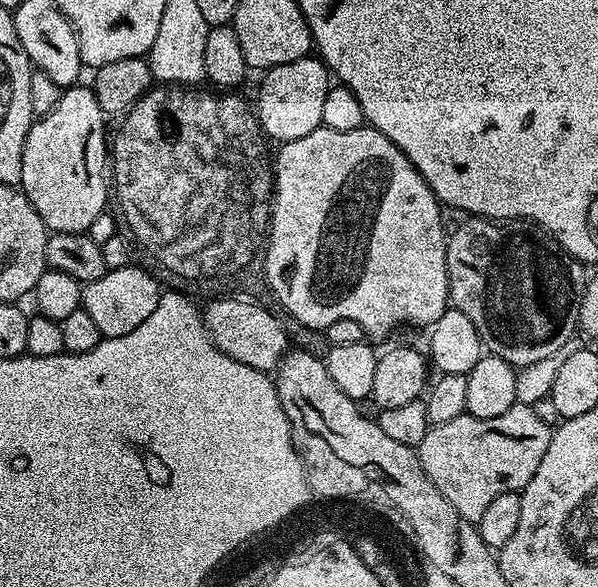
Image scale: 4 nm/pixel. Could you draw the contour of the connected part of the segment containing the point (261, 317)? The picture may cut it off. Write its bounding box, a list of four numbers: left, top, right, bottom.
[204,296,288,374]

